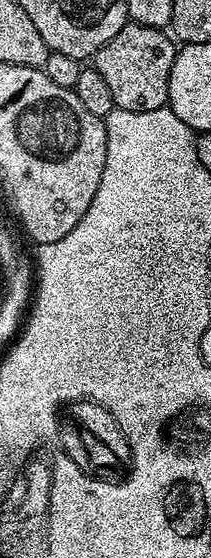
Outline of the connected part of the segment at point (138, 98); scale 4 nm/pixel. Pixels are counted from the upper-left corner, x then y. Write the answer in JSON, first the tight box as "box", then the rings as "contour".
{"box":[91,23,178,111],"contour":[[[126,23],[111,39],[98,51],[91,59],[92,68],[97,69],[99,75],[107,83],[108,90],[114,100],[116,108],[123,111],[155,111],[163,109],[169,103],[169,79],[171,77],[171,67],[177,58],[178,46],[174,38],[165,29],[156,29],[146,25],[136,23]]]}

